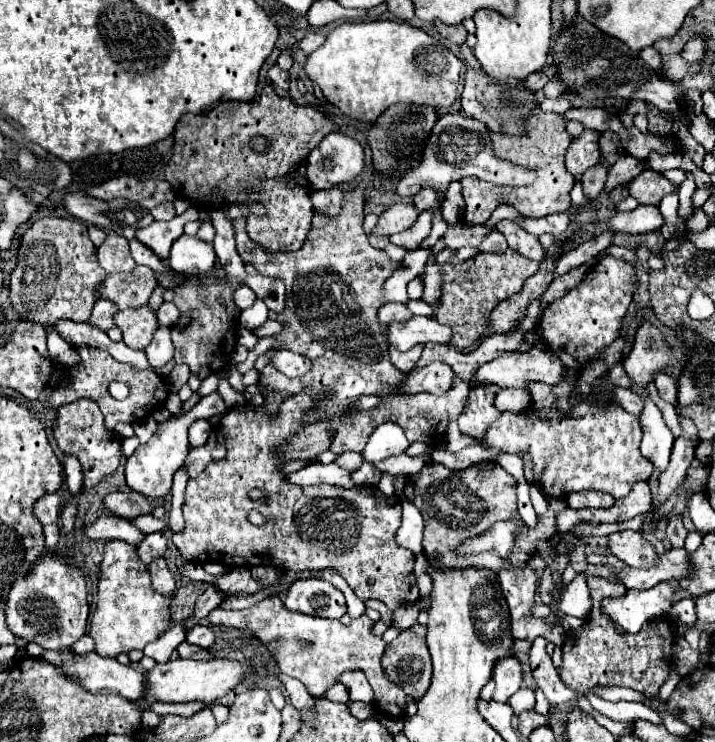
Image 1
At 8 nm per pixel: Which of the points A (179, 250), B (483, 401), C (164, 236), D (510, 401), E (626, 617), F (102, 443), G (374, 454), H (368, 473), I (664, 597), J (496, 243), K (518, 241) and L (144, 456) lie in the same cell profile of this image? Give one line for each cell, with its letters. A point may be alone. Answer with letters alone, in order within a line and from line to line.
A
B
C
D
E I
F
G
H
J
K
L

